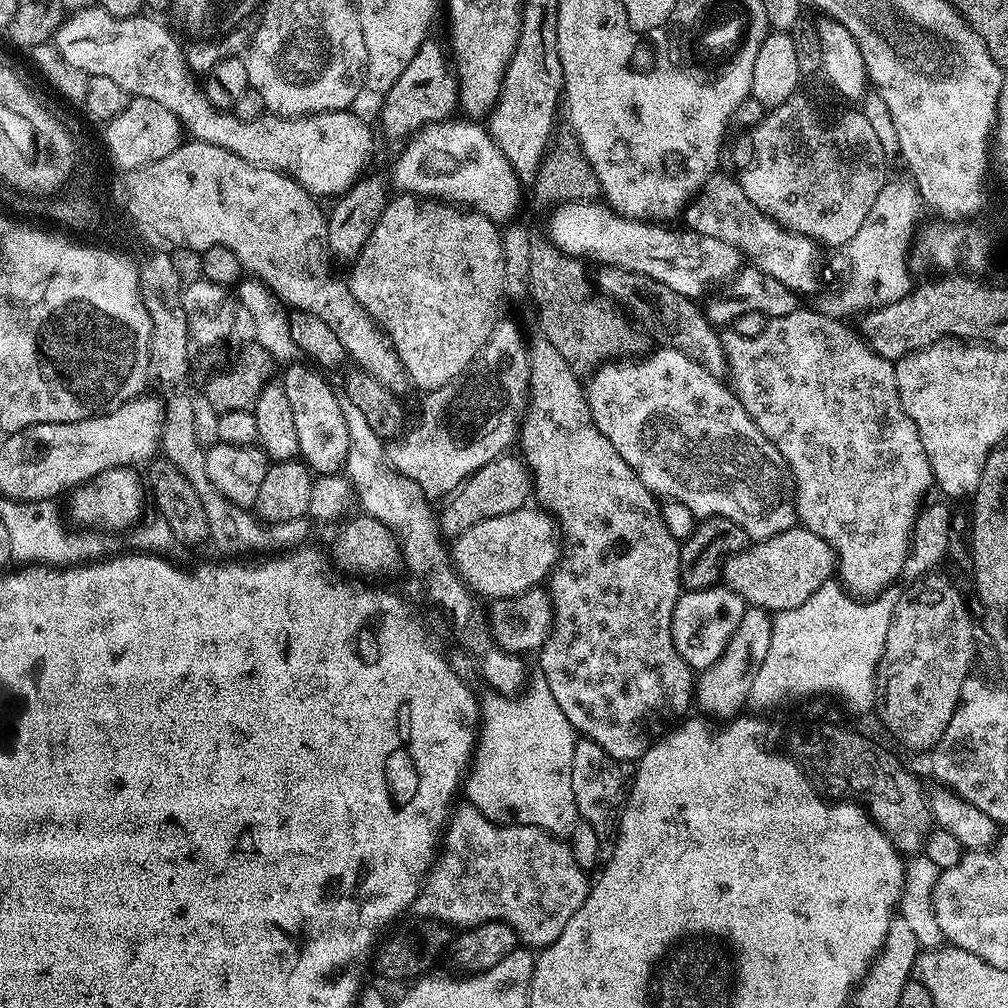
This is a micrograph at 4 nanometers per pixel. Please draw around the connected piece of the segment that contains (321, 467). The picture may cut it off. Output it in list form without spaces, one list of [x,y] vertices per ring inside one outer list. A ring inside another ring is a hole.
[[[296,363],[285,367],[289,368],[284,372],[282,383],[286,399],[290,402],[290,411],[294,413],[294,426],[298,429],[300,456],[313,473],[321,476],[339,473],[348,459],[348,431],[340,405],[341,397],[338,392],[336,396],[335,390],[319,376],[321,373],[315,367]]]

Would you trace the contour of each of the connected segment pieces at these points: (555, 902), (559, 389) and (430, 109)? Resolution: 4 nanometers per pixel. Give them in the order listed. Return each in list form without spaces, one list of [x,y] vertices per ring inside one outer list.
[[[466,802],[462,806],[451,815],[446,830],[446,847],[436,858],[426,883],[416,897],[415,915],[441,920],[460,930],[477,928],[491,920],[501,920],[516,929],[516,939],[521,945],[532,950],[547,948],[555,942],[558,934],[562,934],[562,930],[566,930],[566,922],[574,918],[578,906],[586,902],[590,887],[589,873],[576,865],[569,845],[563,839],[555,838],[529,824],[499,826],[482,815],[473,804]]]
[[[540,342],[537,348],[533,347],[531,355],[532,391],[530,393],[530,415],[518,440],[519,447],[524,447],[522,458],[534,473],[534,496],[539,507],[551,514],[562,527],[562,555],[552,570],[552,575],[546,584],[546,591],[552,598],[552,632],[543,648],[539,649],[540,672],[539,675],[550,686],[550,694],[554,694],[554,702],[566,714],[570,726],[585,740],[592,740],[606,754],[621,762],[639,761],[645,750],[656,743],[665,732],[669,731],[677,722],[685,719],[688,707],[694,704],[694,670],[684,661],[682,654],[674,646],[672,637],[672,619],[674,618],[674,606],[682,595],[680,582],[680,545],[679,539],[672,537],[664,516],[660,513],[661,501],[652,495],[652,492],[640,480],[639,474],[610,446],[610,442],[598,430],[592,421],[592,415],[588,410],[588,400],[585,389],[582,387],[581,377],[546,342]]]
[[[425,39],[418,54],[410,58],[410,66],[402,70],[402,78],[394,82],[389,92],[383,93],[384,105],[380,108],[380,128],[392,140],[407,141],[429,124],[447,121],[457,111],[460,103],[460,86],[453,65],[448,65],[448,56],[432,41]]]

